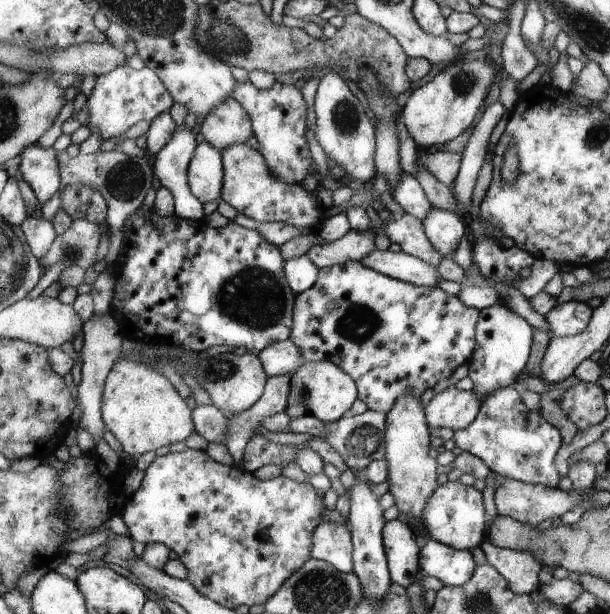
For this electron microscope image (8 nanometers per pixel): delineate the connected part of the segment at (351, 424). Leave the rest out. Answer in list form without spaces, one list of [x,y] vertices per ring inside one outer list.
[[[368,410],[360,415],[344,417],[334,422],[326,423],[326,434],[323,440],[328,442],[332,448],[338,450],[338,454],[344,458],[344,463],[348,469],[360,470],[366,469],[368,464],[373,461],[384,458],[386,454],[386,430],[387,415],[384,412],[376,412],[376,410]]]

